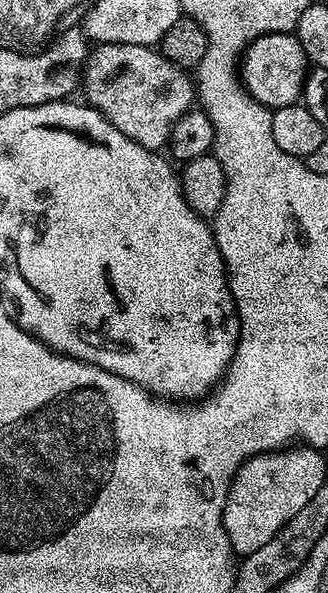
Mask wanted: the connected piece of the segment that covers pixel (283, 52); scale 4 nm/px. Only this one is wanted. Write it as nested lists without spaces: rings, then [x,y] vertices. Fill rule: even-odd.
[[[283,31],[258,37],[244,50],[239,65],[240,81],[244,88],[263,107],[275,109],[297,102],[304,94],[310,62],[295,33]]]

